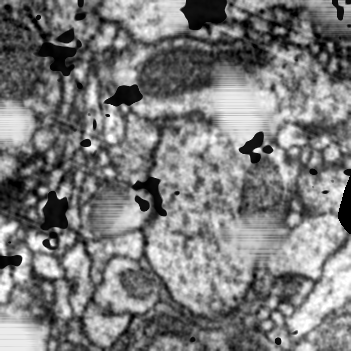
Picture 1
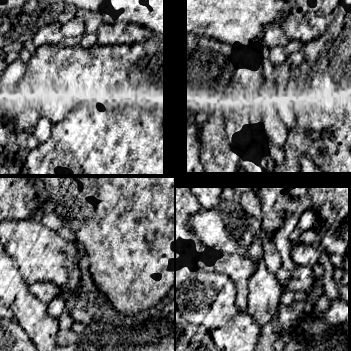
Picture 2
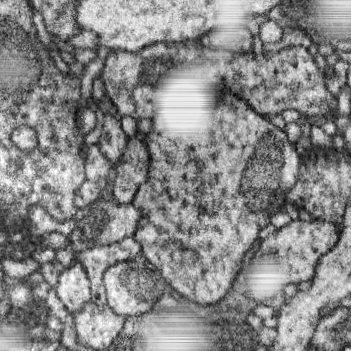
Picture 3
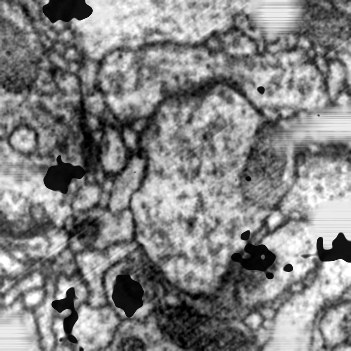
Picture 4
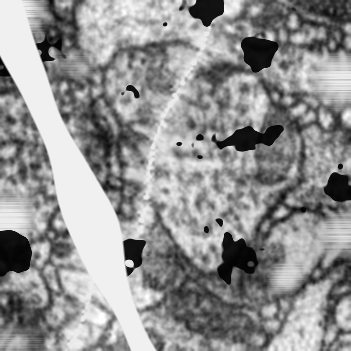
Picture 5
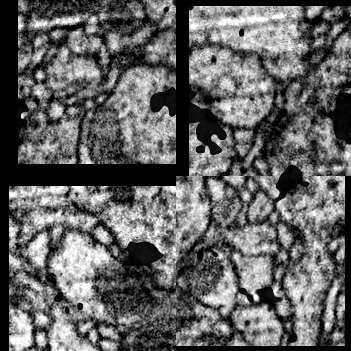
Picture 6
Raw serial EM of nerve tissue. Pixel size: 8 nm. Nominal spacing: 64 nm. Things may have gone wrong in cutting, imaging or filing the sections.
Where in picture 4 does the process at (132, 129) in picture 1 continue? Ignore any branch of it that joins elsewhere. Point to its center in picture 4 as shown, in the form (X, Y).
(130, 182)

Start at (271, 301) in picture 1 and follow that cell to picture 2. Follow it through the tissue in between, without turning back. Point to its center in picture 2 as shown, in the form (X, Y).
(45, 292)

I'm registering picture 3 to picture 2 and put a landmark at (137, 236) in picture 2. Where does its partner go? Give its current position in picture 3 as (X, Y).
(202, 234)

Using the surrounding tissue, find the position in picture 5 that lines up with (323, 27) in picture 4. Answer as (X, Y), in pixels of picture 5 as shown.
(344, 14)

